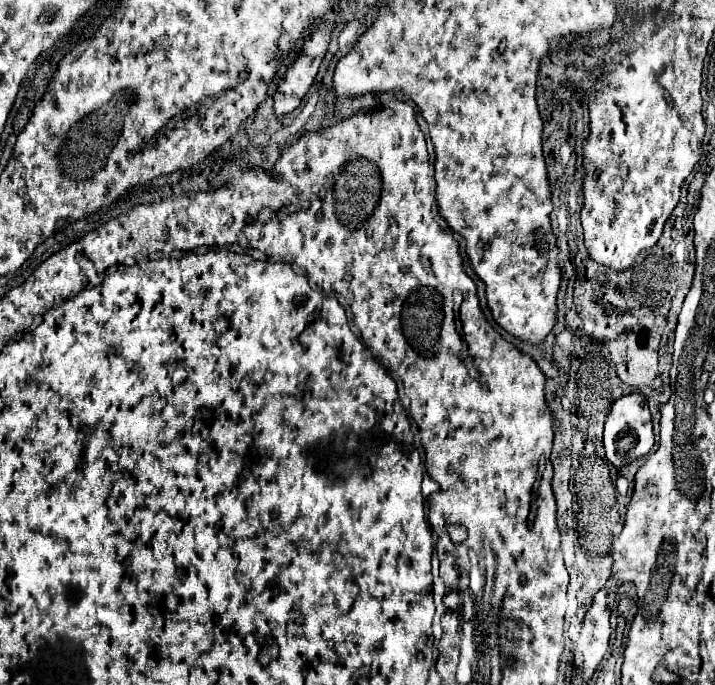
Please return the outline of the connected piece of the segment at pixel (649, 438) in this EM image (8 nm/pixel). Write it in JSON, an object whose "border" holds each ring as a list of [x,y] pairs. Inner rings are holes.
{"border":[[[628,394],[622,396],[620,400],[614,402],[606,424],[604,424],[604,450],[606,450],[606,460],[622,472],[624,466],[630,462],[646,456],[654,446],[654,432],[652,432],[652,420],[650,420],[650,410],[642,394]]]}

